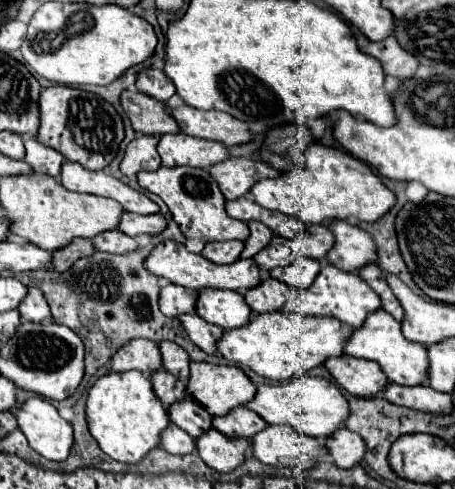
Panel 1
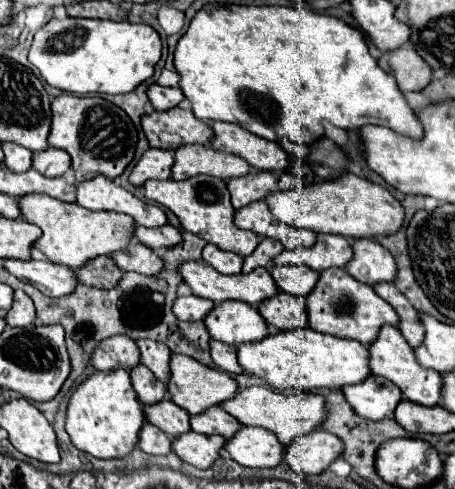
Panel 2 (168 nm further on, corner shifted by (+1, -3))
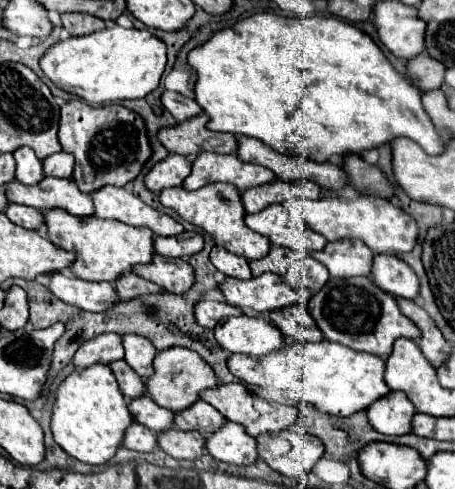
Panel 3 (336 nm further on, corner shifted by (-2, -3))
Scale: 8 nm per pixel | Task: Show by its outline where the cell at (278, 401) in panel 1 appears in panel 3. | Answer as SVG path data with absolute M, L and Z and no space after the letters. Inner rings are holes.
M229 382L229 384L219 384L215 388L203 390L199 394L201 400L205 400L207 404L211 404L215 410L219 410L225 420L229 422L237 422L241 426L245 426L245 432L253 438L265 434L265 432L281 432L289 426L293 426L299 420L299 412L295 406L283 406L283 404L275 404L275 402L267 402L261 396L255 396L247 390L245 384L241 382Z

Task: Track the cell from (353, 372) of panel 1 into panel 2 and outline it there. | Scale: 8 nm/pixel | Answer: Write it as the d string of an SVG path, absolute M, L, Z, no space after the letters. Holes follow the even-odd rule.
M374 374L366 376L358 384L346 384L342 392L354 412L368 420L382 420L392 416L398 400L402 400L402 394L394 382Z

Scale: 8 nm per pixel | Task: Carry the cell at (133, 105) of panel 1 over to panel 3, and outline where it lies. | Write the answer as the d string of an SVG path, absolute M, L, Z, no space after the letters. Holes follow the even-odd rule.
M201 114L175 128L159 130L159 140L169 152L197 158L201 152L233 154L237 150L237 138L225 136L223 132L211 132L207 128L209 116Z

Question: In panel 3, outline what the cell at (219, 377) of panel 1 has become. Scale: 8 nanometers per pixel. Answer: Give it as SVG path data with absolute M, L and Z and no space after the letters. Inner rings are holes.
M173 346L167 350L161 350L153 358L153 374L145 380L145 394L149 394L159 406L179 412L183 408L189 408L197 398L201 390L215 388L217 380L213 370L203 362L203 358L197 356L197 352L181 346Z

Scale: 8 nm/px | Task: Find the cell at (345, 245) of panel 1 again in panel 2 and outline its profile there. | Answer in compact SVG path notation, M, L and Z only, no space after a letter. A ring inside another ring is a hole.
M356 238L352 240L354 256L344 270L362 284L376 284L376 282L392 282L396 272L396 262L392 254L380 246L376 240L370 238Z

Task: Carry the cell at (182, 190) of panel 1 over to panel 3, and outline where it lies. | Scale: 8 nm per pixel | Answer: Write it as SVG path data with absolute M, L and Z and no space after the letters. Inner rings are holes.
M221 182L207 184L205 188L199 188L193 192L185 190L183 186L177 186L177 188L169 188L169 190L161 192L159 200L165 208L175 210L183 220L209 232L217 246L221 246L233 254L245 256L247 260L261 260L269 254L269 246L271 246L269 238L247 228L247 224L243 222L245 210L241 204L241 192L237 188L233 188L231 184L221 184Z

